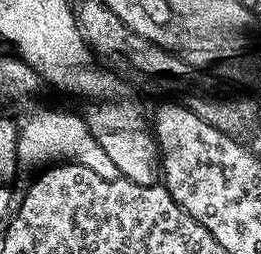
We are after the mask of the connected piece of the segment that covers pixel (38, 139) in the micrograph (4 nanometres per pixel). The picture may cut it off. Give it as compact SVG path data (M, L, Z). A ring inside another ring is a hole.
M41 110L31 115L25 126L23 122L17 136L17 160L22 171L37 172L50 164L74 162L83 168L91 168L91 172L95 172L95 176L103 176L103 180L121 177L119 168L115 168L111 156L103 150L103 144L99 144L89 130L88 121L69 110Z

